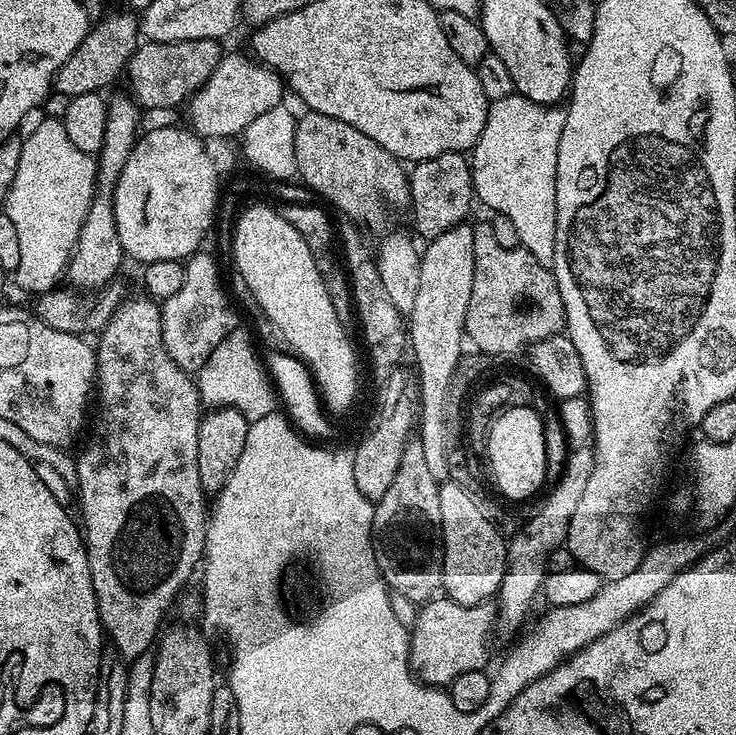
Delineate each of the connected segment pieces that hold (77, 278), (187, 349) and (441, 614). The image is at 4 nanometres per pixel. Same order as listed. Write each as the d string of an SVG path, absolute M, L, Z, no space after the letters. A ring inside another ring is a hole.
M124 94L108 100L106 139L102 141L102 150L96 156L96 197L90 202L86 222L82 222L78 242L68 259L66 269L66 280L73 284L69 284L73 289L99 290L105 284L113 283L117 279L116 271L119 270L120 263L125 263L122 242L118 242L118 226L114 222L112 195L118 186L118 178L122 178L122 166L126 166L126 158L130 158L136 145L138 139L136 127L140 124L140 115L142 115L141 109L131 95Z
M197 250L188 257L184 264L184 281L182 290L174 294L174 298L163 301L160 309L162 318L162 338L170 358L183 372L189 374L199 373L200 367L207 362L212 353L213 347L218 339L218 334L227 334L237 327L236 312L228 305L228 296L220 289L220 268L216 260L205 250Z
M433 598L419 605L417 622L408 638L408 664L412 673L422 684L447 686L458 674L483 669L492 644L492 628L494 632L497 624L496 604L492 602L462 606L447 598Z

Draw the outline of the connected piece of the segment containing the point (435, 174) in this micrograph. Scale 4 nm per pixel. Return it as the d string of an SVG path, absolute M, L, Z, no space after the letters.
M447 152L438 154L438 158L413 163L408 185L412 199L410 205L412 224L416 227L415 235L421 241L427 242L438 238L438 234L446 234L446 230L463 224L469 219L468 211L471 210L472 204L474 205L474 189L472 169L467 155Z

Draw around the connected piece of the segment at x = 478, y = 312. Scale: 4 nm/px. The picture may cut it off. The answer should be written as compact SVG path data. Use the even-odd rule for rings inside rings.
M490 223L476 224L474 234L474 280L470 286L470 302L464 319L467 339L477 348L477 353L485 352L488 356L516 356L529 346L542 342L551 336L559 336L565 331L564 307L562 294L558 294L556 275L544 264L539 255L524 248L506 249L498 246Z

